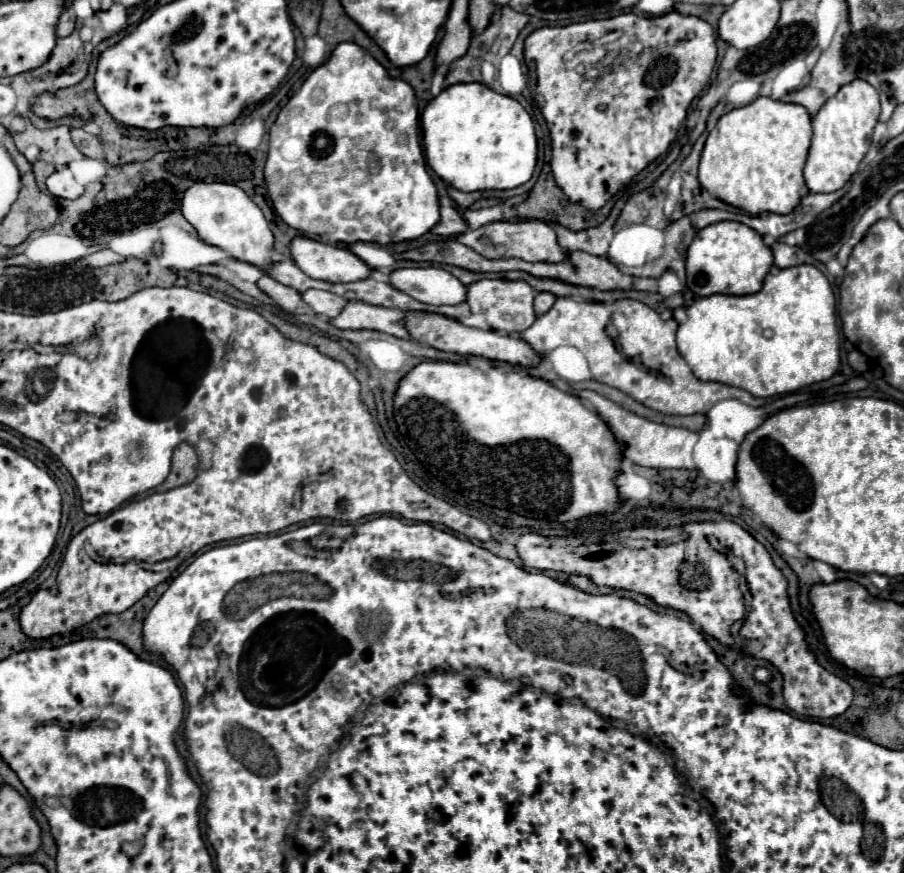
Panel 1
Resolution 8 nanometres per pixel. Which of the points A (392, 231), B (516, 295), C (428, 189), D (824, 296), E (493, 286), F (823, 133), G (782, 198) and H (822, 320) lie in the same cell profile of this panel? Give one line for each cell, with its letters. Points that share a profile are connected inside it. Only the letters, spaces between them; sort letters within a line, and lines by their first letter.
A C
B E
D H
F
G

